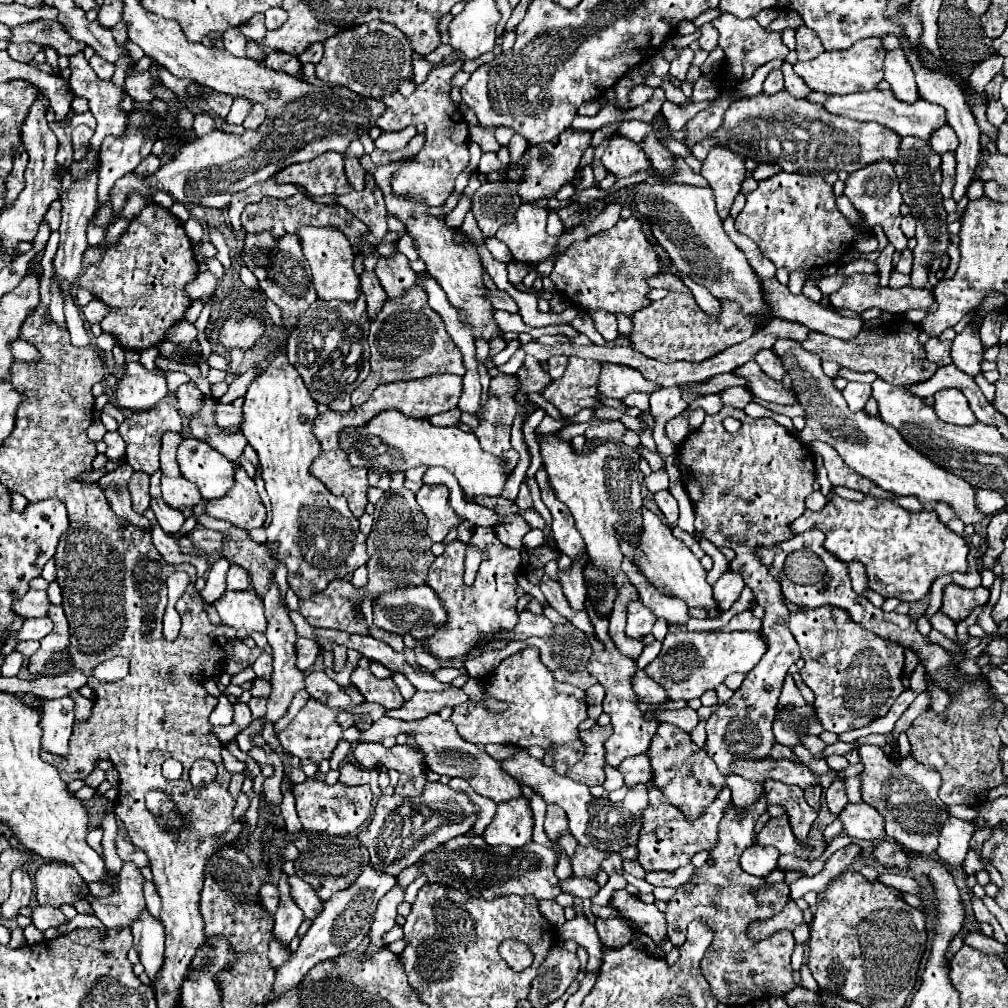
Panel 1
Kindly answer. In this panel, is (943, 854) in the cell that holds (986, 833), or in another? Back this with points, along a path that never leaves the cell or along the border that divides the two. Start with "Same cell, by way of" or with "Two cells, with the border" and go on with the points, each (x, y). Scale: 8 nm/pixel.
Two cells, with the border (969, 851), (969, 842), (971, 841), (971, 838), (973, 837), (975, 830)

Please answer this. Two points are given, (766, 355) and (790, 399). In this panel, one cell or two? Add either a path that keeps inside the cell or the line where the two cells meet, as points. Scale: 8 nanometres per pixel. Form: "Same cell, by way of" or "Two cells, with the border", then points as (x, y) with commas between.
Two cells, with the border (754, 360), (769, 378), (775, 379), (777, 382), (782, 381)

